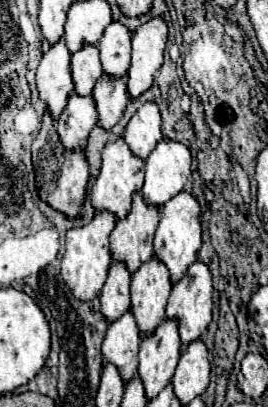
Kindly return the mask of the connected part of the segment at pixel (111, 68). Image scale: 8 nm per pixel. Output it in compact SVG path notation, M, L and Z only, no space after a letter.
M111 23L101 41L99 41L99 57L103 65L103 75L123 77L129 71L131 59L131 33L121 23Z

